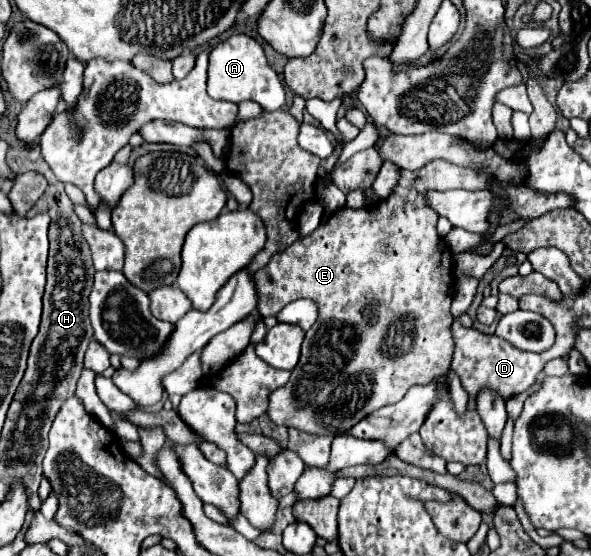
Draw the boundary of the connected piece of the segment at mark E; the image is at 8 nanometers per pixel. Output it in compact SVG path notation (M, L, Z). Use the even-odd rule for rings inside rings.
M432 160L416 172L402 170L388 198L368 208L336 210L326 224L320 224L310 236L296 240L290 248L272 256L272 260L256 272L256 308L264 318L278 314L288 302L298 298L314 298L320 310L318 322L306 332L300 362L292 370L288 384L270 394L268 416L274 424L310 434L336 436L350 430L374 410L402 400L408 388L428 384L450 370L454 352L450 332L454 254L446 248L442 236L438 236L438 214L424 202L424 194L430 188L486 190L488 184L490 180L484 172L456 166L448 160Z

